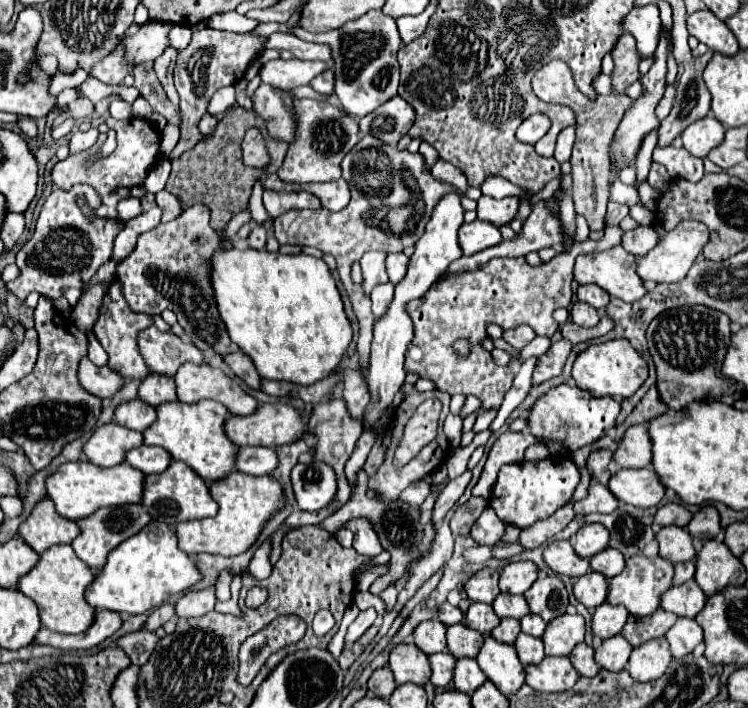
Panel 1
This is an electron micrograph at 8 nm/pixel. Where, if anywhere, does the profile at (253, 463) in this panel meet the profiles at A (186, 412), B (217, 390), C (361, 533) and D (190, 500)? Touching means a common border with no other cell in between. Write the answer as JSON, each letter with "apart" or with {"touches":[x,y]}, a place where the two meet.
{"A":{"touches":[235,459]},"B":"apart","C":"apart","D":"apart"}

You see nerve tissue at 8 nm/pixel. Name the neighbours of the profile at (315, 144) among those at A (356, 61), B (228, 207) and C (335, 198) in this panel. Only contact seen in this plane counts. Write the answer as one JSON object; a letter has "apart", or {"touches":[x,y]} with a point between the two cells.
{"A":{"touches":[352,115]},"B":{"touches":[283,158]},"C":{"touches":[321,182]}}

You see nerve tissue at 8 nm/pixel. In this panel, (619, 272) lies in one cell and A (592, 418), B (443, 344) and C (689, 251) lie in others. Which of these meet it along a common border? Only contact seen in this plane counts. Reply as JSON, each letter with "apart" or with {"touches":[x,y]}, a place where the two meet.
{"A":"apart","B":{"touches":[590,253]},"C":{"touches":[637,272]}}

